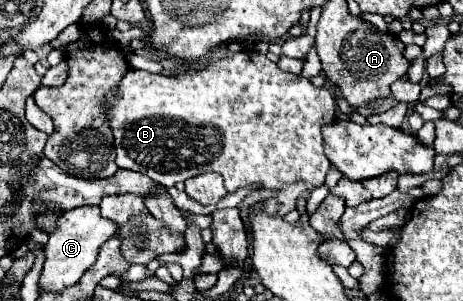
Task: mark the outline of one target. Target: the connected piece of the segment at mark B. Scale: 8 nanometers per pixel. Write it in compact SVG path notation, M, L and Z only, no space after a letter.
M242 50L232 58L208 64L204 70L178 76L132 68L122 78L118 94L106 94L106 108L106 122L114 134L116 166L146 174L164 188L202 172L218 172L224 176L228 192L256 182L264 188L278 188L278 196L266 200L266 210L284 216L296 208L296 200L304 190L322 186L330 170L322 146L322 126L334 122L336 100L332 92L326 86L316 88L304 76L278 70L274 62L258 52Z

